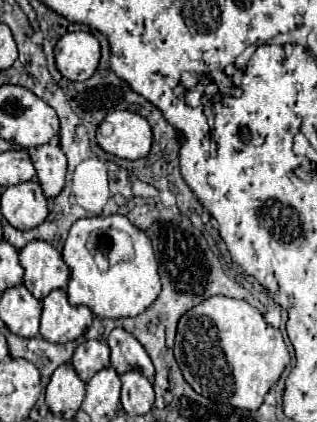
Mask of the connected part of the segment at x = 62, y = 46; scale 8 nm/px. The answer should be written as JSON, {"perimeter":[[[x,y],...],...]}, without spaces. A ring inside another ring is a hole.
{"perimeter":[[[85,30],[69,32],[55,44],[57,70],[71,82],[89,80],[99,64],[99,40]]]}

